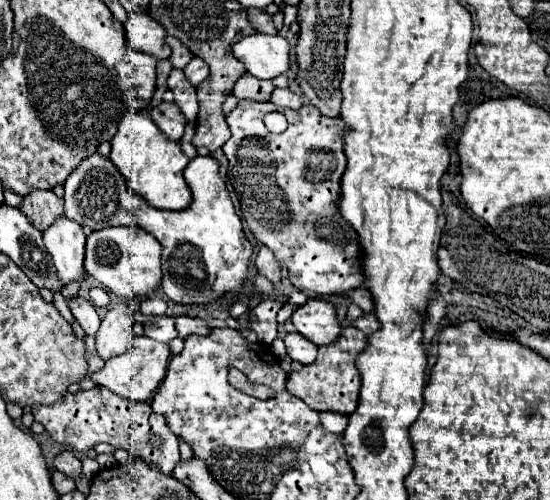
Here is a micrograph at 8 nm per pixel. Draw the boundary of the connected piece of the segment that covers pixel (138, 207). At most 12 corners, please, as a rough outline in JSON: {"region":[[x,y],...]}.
{"region":[[100,154],[64,182],[64,214],[140,226],[162,244],[162,290],[214,302],[252,246],[214,158],[184,170],[192,204],[156,212]]}

